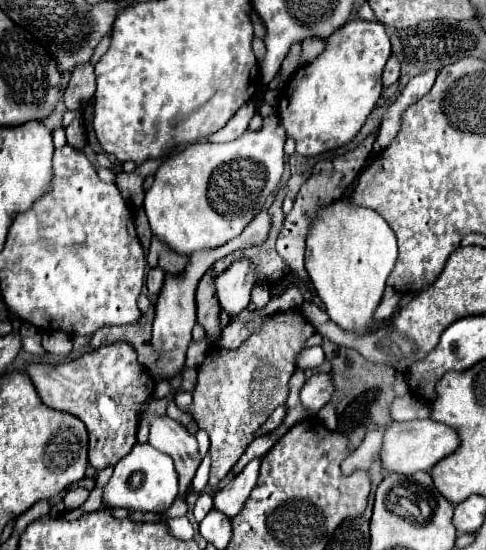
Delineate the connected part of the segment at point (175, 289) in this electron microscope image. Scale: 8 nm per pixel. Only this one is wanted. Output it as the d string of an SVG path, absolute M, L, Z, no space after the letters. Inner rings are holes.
M264 210L234 240L230 240L230 242L226 242L226 244L222 244L222 246L218 246L214 250L200 250L200 252L190 254L190 262L188 262L188 266L184 268L182 274L166 274L164 286L160 288L160 294L158 294L158 300L156 300L156 318L154 318L154 332L152 332L154 334L152 336L152 344L160 352L160 358L150 366L150 372L152 372L152 376L156 380L160 380L160 378L170 380L184 366L186 350L188 350L188 344L192 340L192 328L196 324L196 300L194 298L196 298L196 286L198 286L200 278L206 274L206 270L216 260L224 258L226 254L230 254L234 250L250 248L256 242L266 240L268 226L270 226L270 218L268 218L268 212Z

